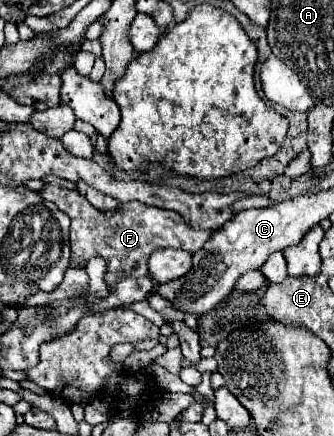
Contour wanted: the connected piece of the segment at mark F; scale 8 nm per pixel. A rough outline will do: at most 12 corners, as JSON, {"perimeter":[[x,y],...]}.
{"perimeter":[[78,191],[38,193],[72,219],[70,267],[92,257],[112,289],[160,247],[196,253],[212,231],[140,201],[102,213]]}

